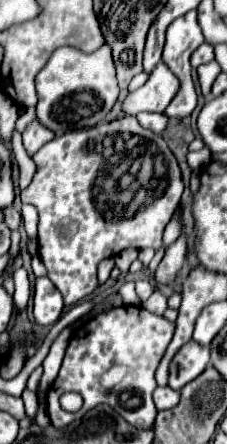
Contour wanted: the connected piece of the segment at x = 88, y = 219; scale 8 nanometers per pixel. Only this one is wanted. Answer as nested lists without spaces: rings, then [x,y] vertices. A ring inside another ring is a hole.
[[[122,117],[90,129],[68,131],[62,137],[54,137],[50,143],[46,143],[32,159],[38,169],[32,183],[20,193],[20,197],[22,203],[30,203],[38,209],[40,259],[50,281],[62,293],[66,307],[78,303],[98,287],[96,267],[102,259],[114,257],[128,247],[162,247],[162,233],[184,191],[182,177],[174,177],[174,167],[164,167],[164,161],[158,161],[158,135],[140,127],[136,117]],[[120,179],[130,179],[126,189],[120,189]],[[118,199],[128,199],[132,205],[118,205]]]

